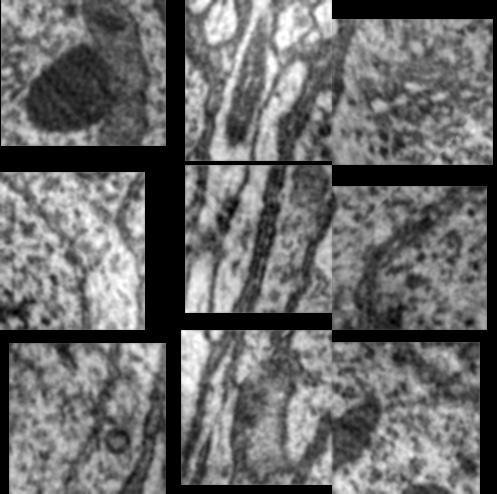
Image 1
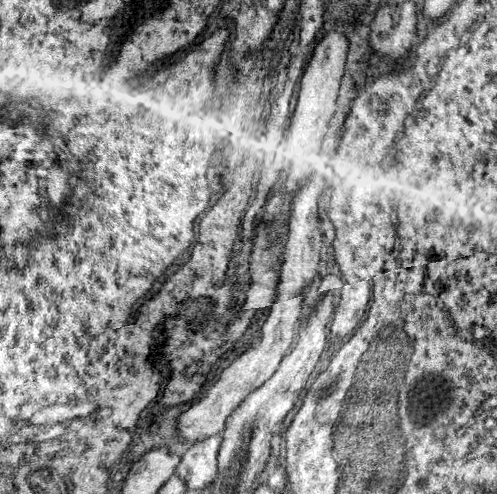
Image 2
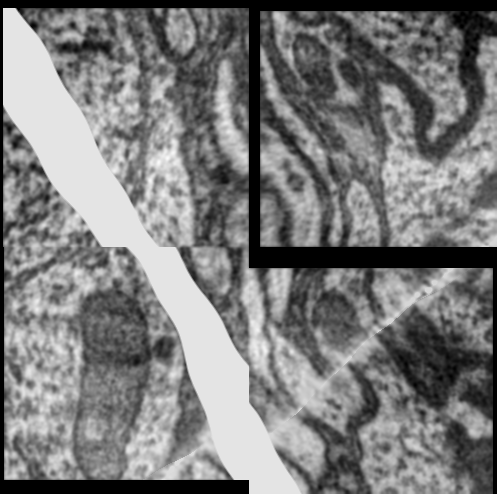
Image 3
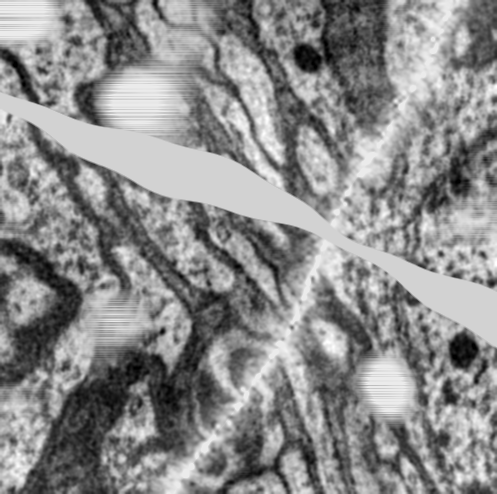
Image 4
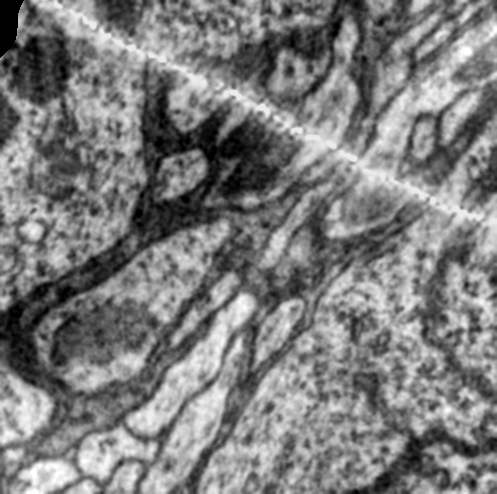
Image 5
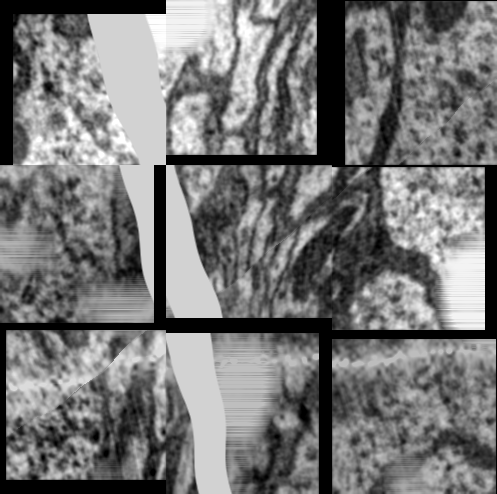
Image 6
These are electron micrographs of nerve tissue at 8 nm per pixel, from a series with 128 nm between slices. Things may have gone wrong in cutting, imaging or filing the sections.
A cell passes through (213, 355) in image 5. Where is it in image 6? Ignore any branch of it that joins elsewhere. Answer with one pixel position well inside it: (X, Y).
(255, 40)

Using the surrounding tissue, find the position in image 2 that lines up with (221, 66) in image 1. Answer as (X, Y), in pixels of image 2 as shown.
(279, 452)

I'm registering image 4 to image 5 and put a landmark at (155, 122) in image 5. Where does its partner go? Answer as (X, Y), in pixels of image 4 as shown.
(111, 367)

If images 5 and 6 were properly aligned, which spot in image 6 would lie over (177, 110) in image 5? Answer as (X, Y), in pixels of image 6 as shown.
(400, 304)

